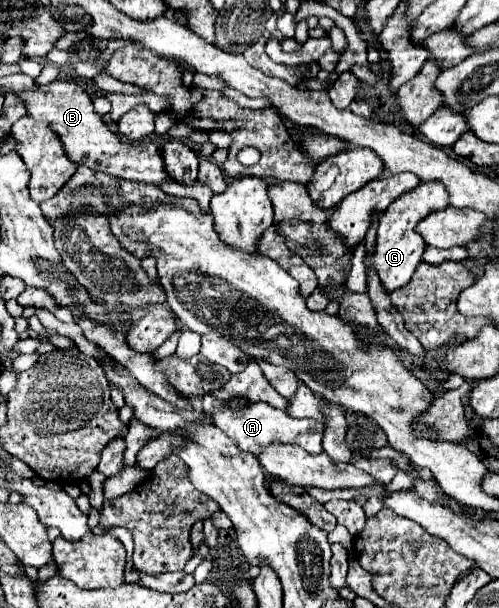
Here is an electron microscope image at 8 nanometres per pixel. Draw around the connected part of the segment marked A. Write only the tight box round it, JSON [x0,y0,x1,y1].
[202,394,324,454]

